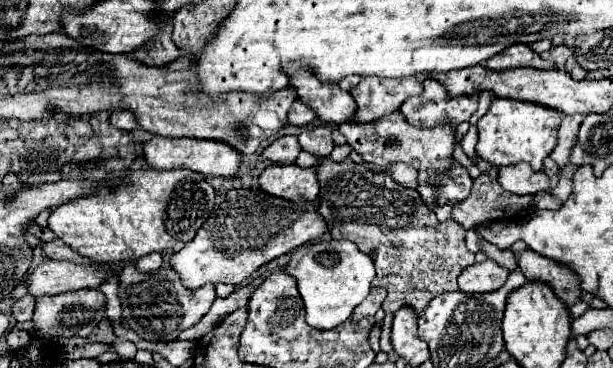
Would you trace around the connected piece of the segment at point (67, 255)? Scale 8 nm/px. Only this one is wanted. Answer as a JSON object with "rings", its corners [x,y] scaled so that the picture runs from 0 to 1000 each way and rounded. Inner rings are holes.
{"rings":[[[88,649],[88,655],[78,655],[78,660],[69,660],[69,682],[75,688],[78,704],[98,704],[98,709],[137,709],[137,698],[124,693],[121,677],[114,677],[104,655],[98,649]]]}

